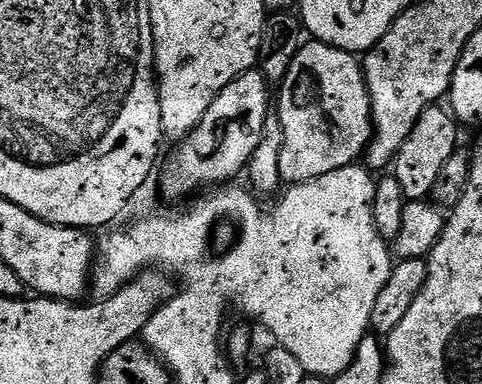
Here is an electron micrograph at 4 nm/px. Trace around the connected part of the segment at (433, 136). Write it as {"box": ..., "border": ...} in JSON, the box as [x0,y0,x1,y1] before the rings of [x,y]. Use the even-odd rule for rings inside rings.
{"box":[392,106,459,201],"border":[[[431,106],[420,114],[416,126],[412,126],[412,134],[408,134],[404,146],[400,146],[392,165],[392,174],[396,182],[400,182],[400,190],[404,190],[407,201],[426,200],[429,197],[432,186],[436,186],[436,178],[440,178],[440,170],[444,170],[444,162],[459,151],[458,131],[458,121],[445,107]]]}

